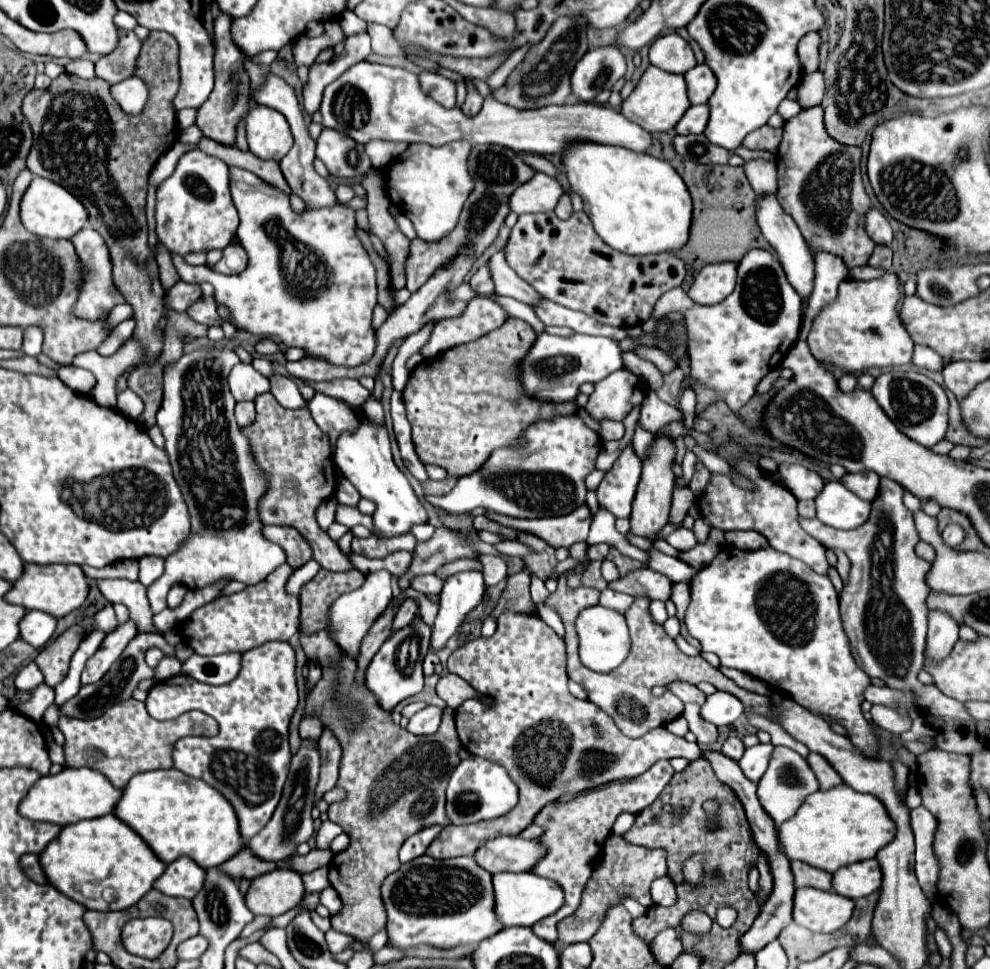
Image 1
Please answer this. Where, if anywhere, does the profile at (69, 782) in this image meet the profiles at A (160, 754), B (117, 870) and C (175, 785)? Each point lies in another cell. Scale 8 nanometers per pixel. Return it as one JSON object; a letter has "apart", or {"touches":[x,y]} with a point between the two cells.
{"A":{"touches":[98,771]},"B":{"touches":[88,818]},"C":{"touches":[118,800]}}

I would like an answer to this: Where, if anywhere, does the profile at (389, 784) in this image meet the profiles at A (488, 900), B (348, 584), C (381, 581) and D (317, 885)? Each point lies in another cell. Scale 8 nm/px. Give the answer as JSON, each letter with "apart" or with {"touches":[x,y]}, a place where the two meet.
{"A":{"touches":[381,894]},"B":{"touches":[313,633]},"C":{"touches":[339,647]},"D":{"touches":[328,876]}}

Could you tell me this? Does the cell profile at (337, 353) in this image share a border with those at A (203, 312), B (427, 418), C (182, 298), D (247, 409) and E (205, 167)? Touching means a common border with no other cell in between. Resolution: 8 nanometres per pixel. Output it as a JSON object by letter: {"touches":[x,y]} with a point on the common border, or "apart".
{"A":{"touches":[214,291]},"B":"apart","C":{"touches":[188,282]},"D":"apart","E":{"touches":[233,202]}}

